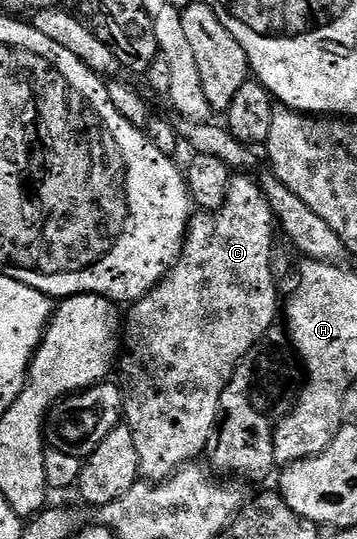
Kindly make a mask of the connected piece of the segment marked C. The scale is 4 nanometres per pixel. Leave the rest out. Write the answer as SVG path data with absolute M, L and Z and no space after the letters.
M236 173L229 178L228 181L228 196L226 197L226 201L220 206L217 211L211 213L196 213L193 214L192 218L188 221L188 232L184 235L184 244L182 245L182 249L180 250L180 255L176 258L176 264L171 267L170 270L166 272L164 275L164 280L161 281L160 284L157 285L156 288L152 291L148 291L142 296L142 298L137 299L135 303L131 304L127 308L126 318L122 323L122 354L118 359L118 375L120 371L120 379L119 382L122 384L122 390L124 392L124 413L122 416L123 422L130 429L130 433L134 433L134 446L138 448L138 465L140 466L141 476L145 480L148 481L166 481L170 476L176 474L177 471L180 470L181 467L191 464L193 461L199 460L196 459L205 454L208 450L208 442L210 441L210 437L212 436L212 430L214 429L214 425L216 424L216 414L218 413L218 409L220 408L220 398L222 397L222 393L226 389L226 385L232 379L232 374L235 373L236 367L242 360L246 358L246 356L250 353L250 349L254 349L254 345L256 342L265 335L270 330L273 330L274 324L272 323L276 319L276 275L272 272L272 234L277 234L278 227L274 222L274 216L272 210L270 209L270 205L266 201L264 197L264 191L261 189L259 182L255 178L251 179L251 174L248 173Z

